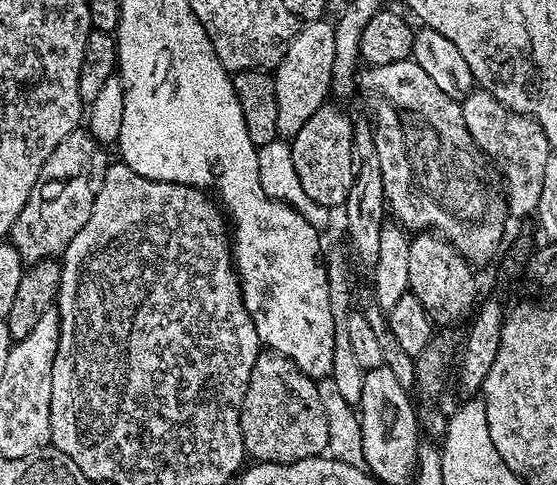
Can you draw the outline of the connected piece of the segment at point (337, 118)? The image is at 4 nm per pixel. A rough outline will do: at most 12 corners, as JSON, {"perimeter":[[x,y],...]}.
{"perimeter":[[324,104],[291,138],[308,197],[343,206],[353,120]]}

